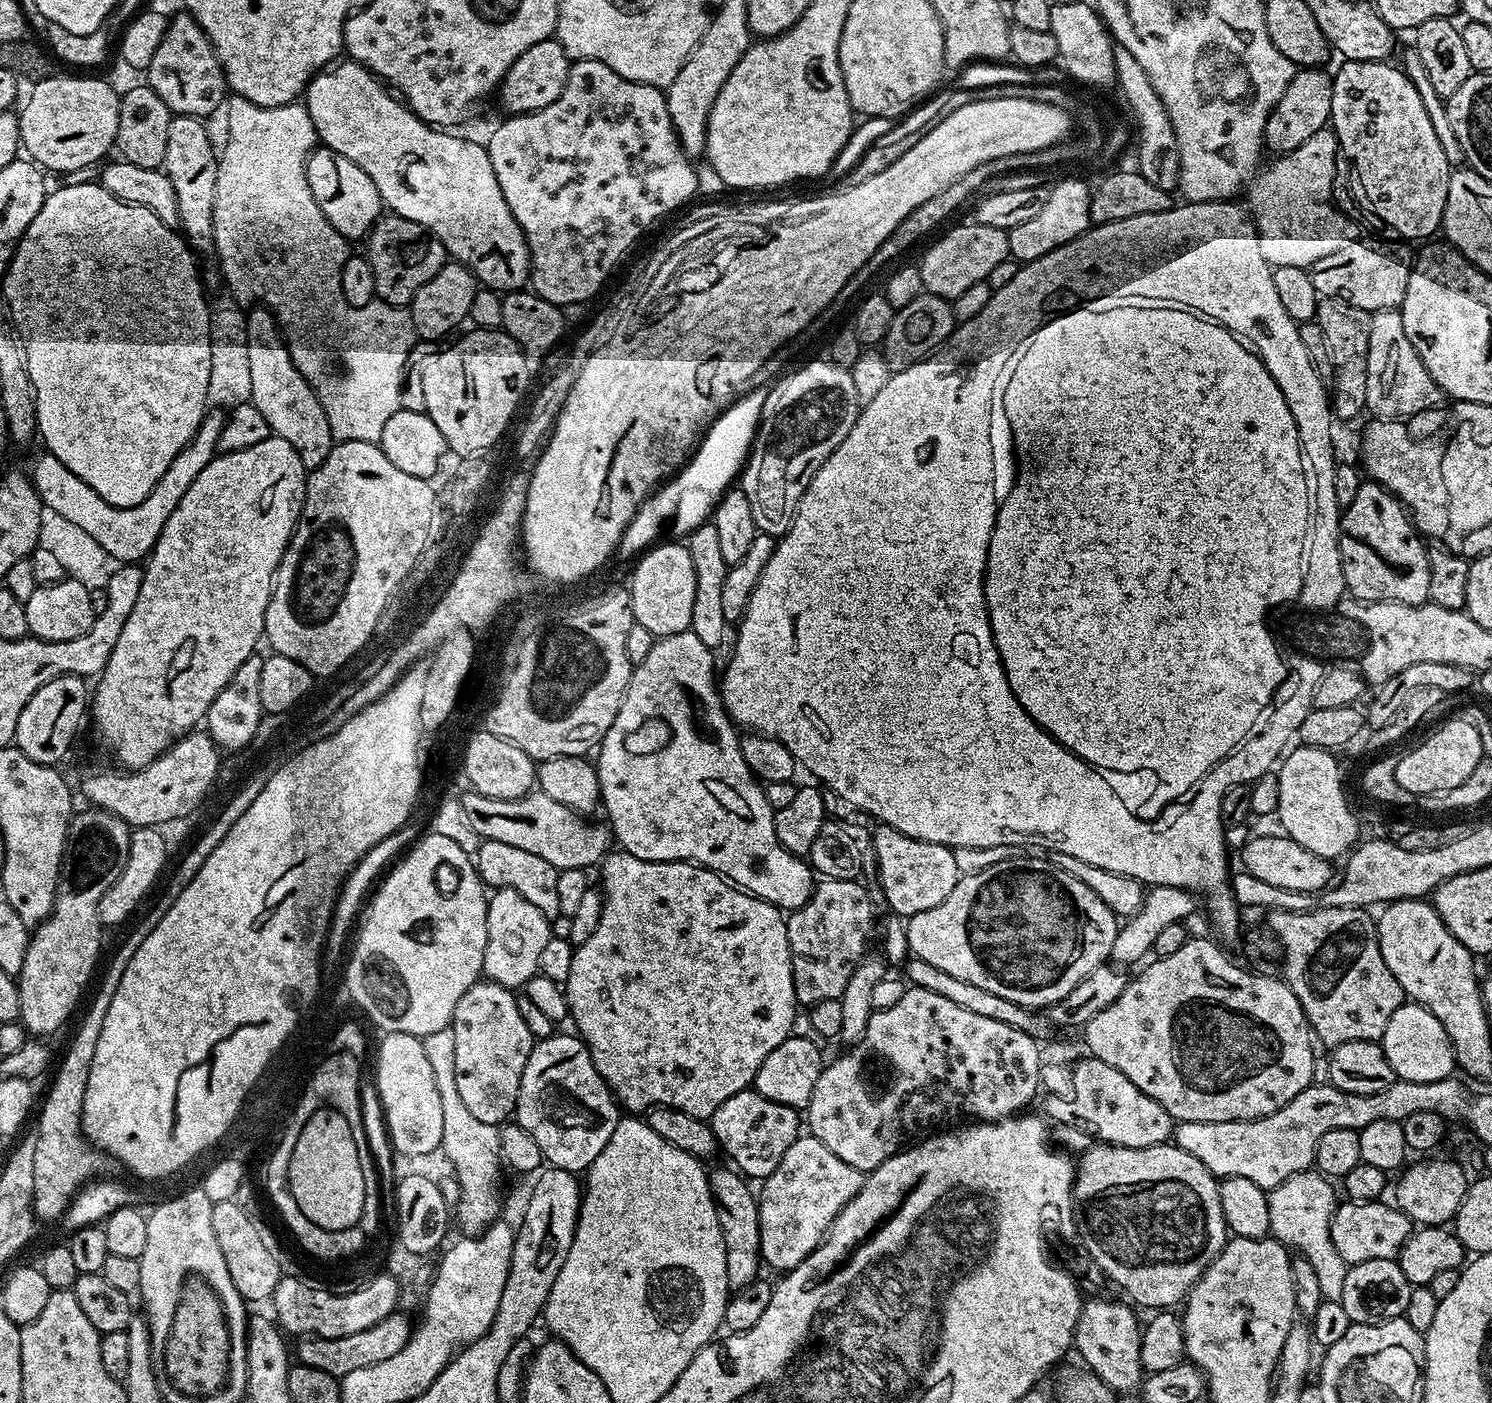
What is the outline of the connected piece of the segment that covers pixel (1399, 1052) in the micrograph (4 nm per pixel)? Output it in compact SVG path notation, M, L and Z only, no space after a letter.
M1406 1002L1394 1010L1390 1022L1386 1022L1382 1043L1394 1074L1401 1080L1438 1082L1452 1076L1456 1068L1456 1056L1446 1030L1442 1030L1442 1022L1438 1022L1438 1018L1434 1018L1434 1014L1420 1004Z

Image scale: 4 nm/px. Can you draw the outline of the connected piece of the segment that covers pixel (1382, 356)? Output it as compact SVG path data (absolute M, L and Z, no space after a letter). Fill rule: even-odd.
M1392 328L1392 344L1370 344L1366 374L1367 411L1376 418L1409 418L1435 406L1442 400L1440 387L1430 378L1422 358L1410 346L1406 330Z

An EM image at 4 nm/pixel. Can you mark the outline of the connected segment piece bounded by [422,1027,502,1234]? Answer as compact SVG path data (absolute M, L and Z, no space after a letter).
M451 1027L434 1030L422 1038L422 1050L434 1070L434 1082L438 1086L438 1099L442 1101L442 1138L440 1148L456 1171L460 1183L460 1201L454 1204L454 1220L460 1223L464 1234L480 1234L496 1223L500 1212L500 1129L497 1125L474 1118L462 1103L458 1094L458 1081L454 1079L454 1034Z

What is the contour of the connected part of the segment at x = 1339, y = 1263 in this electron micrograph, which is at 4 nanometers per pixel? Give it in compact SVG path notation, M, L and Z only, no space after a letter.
M1319 1171L1299 1172L1268 1192L1268 1209L1271 1235L1293 1253L1304 1256L1310 1262L1318 1278L1318 1290L1323 1299L1339 1301L1350 1266L1342 1254L1334 1250L1334 1242L1330 1238L1330 1222L1338 1203L1332 1184L1333 1181Z

